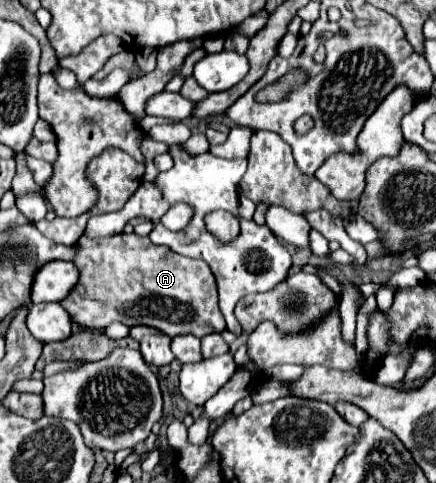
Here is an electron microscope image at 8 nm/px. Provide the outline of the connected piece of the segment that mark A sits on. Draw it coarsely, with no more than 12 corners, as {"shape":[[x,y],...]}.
{"shape":[[136,234],[80,238],[60,304],[82,328],[224,332],[202,260]]}

